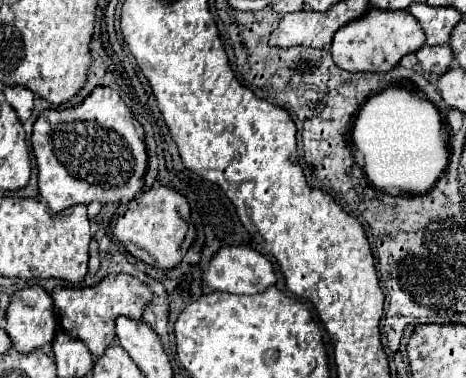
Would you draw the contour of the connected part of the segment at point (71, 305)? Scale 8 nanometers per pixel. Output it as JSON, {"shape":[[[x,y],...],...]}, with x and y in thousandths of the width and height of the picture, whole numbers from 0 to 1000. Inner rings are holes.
{"shape":[[[234,728],[204,759],[182,765],[157,765],[157,759],[118,759],[109,775],[118,796],[118,833],[127,844],[131,870],[161,897],[174,897],[204,944],[217,944],[225,923],[247,897],[247,844],[255,833],[268,833],[277,844],[303,844],[307,817],[324,807],[328,770],[294,733],[285,728]]]}

